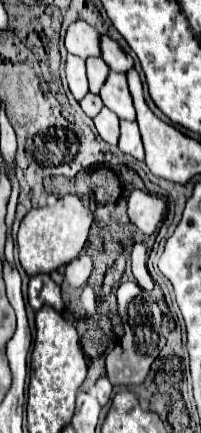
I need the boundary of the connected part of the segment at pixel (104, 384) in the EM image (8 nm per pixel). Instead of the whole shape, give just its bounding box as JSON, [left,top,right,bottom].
[94,376,112,406]

